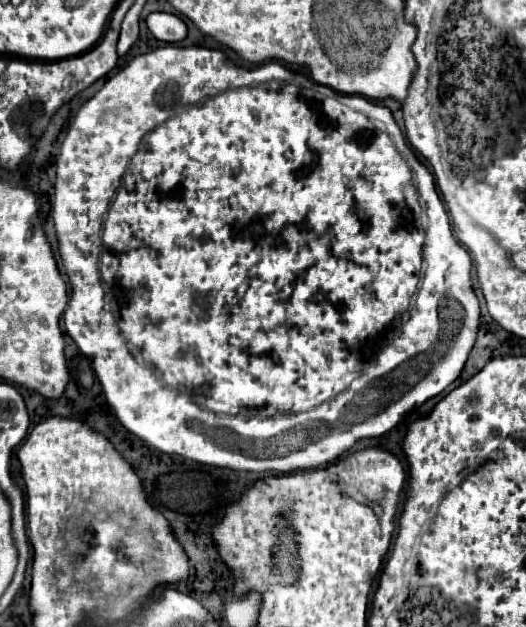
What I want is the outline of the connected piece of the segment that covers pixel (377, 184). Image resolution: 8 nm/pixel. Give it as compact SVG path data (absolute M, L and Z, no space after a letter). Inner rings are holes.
M160 47L156 51L134 57L118 75L110 77L106 85L92 99L88 99L76 113L70 131L62 143L60 157L55 162L56 182L50 212L58 237L58 251L70 283L70 301L64 311L66 333L74 339L80 352L92 361L92 369L102 385L106 401L116 411L120 423L130 433L134 433L136 437L140 437L142 441L164 453L180 455L204 465L228 467L236 471L254 471L254 473L294 473L294 471L318 469L350 453L358 441L382 437L400 421L404 421L412 409L440 395L460 375L474 347L478 323L480 323L480 305L472 289L472 277L470 277L472 253L468 253L454 239L444 203L434 187L434 178L438 187L436 181L438 177L434 177L434 173L430 173L428 167L422 165L412 153L412 149L406 145L404 135L398 129L390 109L362 95L336 93L326 86L314 83L303 74L289 71L282 65L278 61L269 61L262 66L256 65L248 69L232 63L224 51L206 49L206 47ZM104 293L116 295L118 313L116 309L110 309L114 317L104 309ZM116 321L142 321L144 325L142 347L138 347L137 351L132 350L126 347L126 341L122 339L122 337L134 337L136 323L116 325ZM378 377L386 377L386 381L400 381L400 385L386 385L386 381L378 381Z

